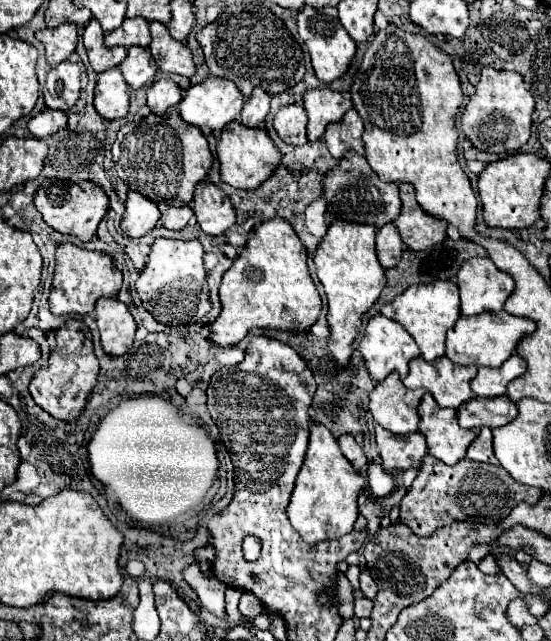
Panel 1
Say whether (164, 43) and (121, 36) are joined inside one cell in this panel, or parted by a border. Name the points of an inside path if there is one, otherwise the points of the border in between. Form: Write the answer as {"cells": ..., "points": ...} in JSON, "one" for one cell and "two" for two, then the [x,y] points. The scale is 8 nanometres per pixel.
{"cells":"two","points":[[149,21],[149,29],[151,34],[151,42],[149,47]]}

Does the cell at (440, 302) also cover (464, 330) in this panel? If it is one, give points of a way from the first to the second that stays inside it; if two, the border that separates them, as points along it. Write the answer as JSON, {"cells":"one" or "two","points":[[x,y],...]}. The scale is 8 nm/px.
{"cells":"two","points":[[446,355],[446,334],[448,333],[448,330],[450,330],[450,328],[454,327],[454,324],[458,323],[458,320],[461,318],[461,316]]}

